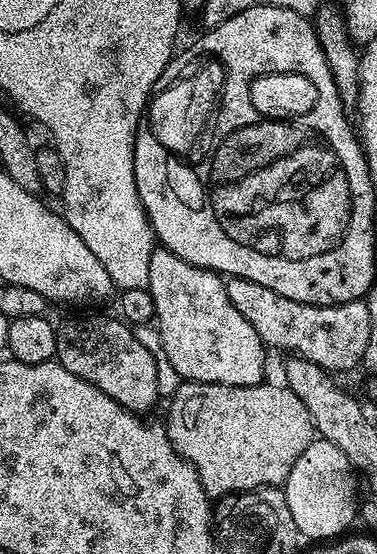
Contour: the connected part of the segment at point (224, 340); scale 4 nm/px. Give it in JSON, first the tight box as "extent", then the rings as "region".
{"extent":[147,249,266,387],"region":[[[155,249],[149,262],[147,289],[153,298],[155,328],[161,334],[161,351],[170,369],[182,375],[182,380],[228,387],[253,387],[266,378],[266,348],[255,329],[251,329],[251,325],[247,325],[247,321],[243,321],[243,317],[239,317],[236,309],[229,304],[222,276],[214,271],[204,271],[201,267],[192,267],[190,263],[176,259],[170,251]]]}

